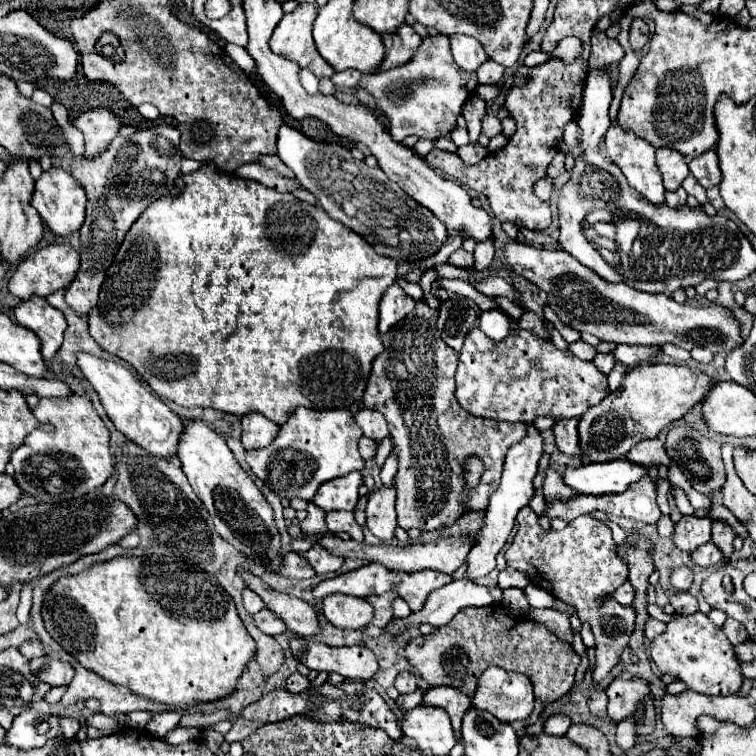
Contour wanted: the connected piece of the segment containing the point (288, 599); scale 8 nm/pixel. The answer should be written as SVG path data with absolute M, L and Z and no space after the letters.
M246 574L242 578L248 582L248 588L254 590L264 600L266 608L270 608L274 614L278 614L284 620L290 632L302 638L314 638L316 634L320 634L322 626L320 626L318 614L308 602L272 590L258 576Z

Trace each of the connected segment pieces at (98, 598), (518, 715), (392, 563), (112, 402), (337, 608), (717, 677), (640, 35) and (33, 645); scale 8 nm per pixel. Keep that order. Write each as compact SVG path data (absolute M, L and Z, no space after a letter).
M118 556L106 562L98 562L86 570L82 570L80 574L72 574L72 576L64 576L58 582L54 582L44 596L44 604L42 604L42 620L46 630L50 632L50 636L68 652L72 654L84 668L96 672L98 676L104 676L106 680L112 680L112 684L118 686L126 686L132 692L136 692L138 696L162 702L162 704L170 704L170 706L194 706L200 702L210 702L210 700L218 700L226 694L230 694L236 688L236 680L242 674L242 670L246 668L246 664L250 662L250 658L256 652L254 640L250 638L250 634L246 632L242 620L238 618L234 600L226 594L224 588L220 588L218 580L208 572L204 572L202 568L196 568L196 564L188 564L180 558L170 558L170 556Z
M490 666L478 680L474 706L490 712L504 724L528 720L534 710L532 682L520 672L506 672L498 666Z
M320 534L320 536L312 536L314 544L322 546L322 548L328 548L330 552L336 552L338 556L344 556L346 560L348 558L360 558L362 562L378 562L378 564L384 564L386 568L392 568L392 570L406 570L406 572L416 572L416 570L424 570L424 568L430 568L430 570L438 570L442 574L452 574L458 566L464 564L466 560L466 554L468 550L472 548L474 540L460 540L460 538L440 538L438 544L408 544L408 546L388 546L388 544L380 544L380 546L366 546L362 542L356 542L356 540L342 540L334 534Z
M82 352L76 358L76 366L98 394L108 418L126 438L130 438L132 442L140 444L146 452L156 456L170 458L172 454L176 454L178 436L182 432L182 420L162 402L162 398L148 392L148 388L144 388L144 384L136 378L136 374L130 368L110 360L100 360L86 352Z
M332 594L322 600L322 614L336 628L358 630L358 628L364 628L372 620L374 608L364 598Z
M696 612L670 620L666 632L652 640L650 654L662 674L676 676L694 692L710 696L732 696L742 686L742 674L732 644L724 636L722 628L714 626L706 614Z
M640 18L632 20L632 24L630 24L630 46L632 46L632 50L634 52L642 50L648 40L650 40L650 32L648 32L646 22Z
M30 640L30 642L24 642L20 648L20 654L22 656L26 656L28 660L32 660L32 658L38 658L38 656L42 656L44 652L42 652L42 646L38 644L38 642L34 642L34 640Z

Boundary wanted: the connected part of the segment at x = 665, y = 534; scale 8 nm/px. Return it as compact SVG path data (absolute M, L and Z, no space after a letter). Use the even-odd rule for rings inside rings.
M662 516L662 518L658 520L658 524L656 524L658 534L660 534L662 538L666 538L666 540L672 540L672 526L674 526L674 522L670 520L670 516Z

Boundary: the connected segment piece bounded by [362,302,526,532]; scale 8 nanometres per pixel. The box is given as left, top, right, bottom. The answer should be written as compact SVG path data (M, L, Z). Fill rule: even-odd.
M416 302L414 312L384 336L384 352L374 360L362 404L384 414L398 454L396 514L404 530L440 530L452 526L462 512L484 510L488 496L500 486L508 448L524 438L526 424L508 424L468 414L454 396L458 354L446 346L436 328L438 310ZM468 454L484 460L486 472L472 492L464 492L462 462Z

